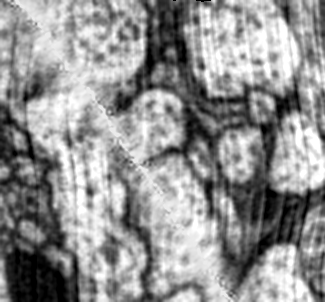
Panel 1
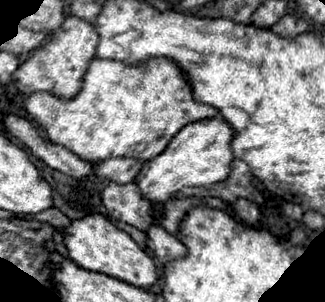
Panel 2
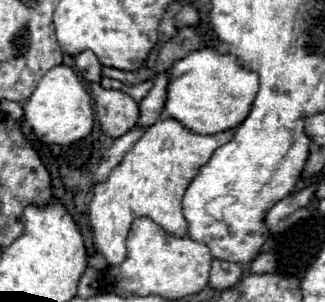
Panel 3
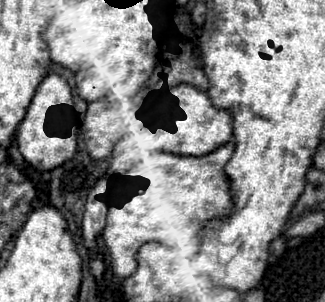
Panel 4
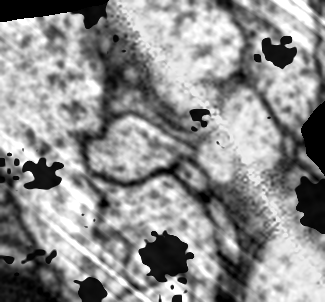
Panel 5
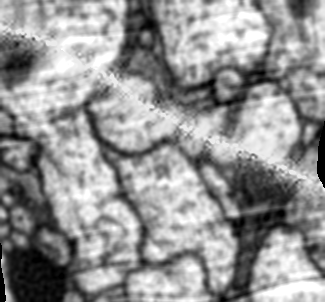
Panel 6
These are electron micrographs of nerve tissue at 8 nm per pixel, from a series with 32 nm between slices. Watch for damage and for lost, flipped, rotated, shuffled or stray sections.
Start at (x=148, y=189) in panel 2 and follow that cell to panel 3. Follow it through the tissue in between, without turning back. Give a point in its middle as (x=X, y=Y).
(x=209, y=94)

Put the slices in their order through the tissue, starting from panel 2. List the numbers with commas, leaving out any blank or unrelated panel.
2, 4, 5, 1, 6, 3

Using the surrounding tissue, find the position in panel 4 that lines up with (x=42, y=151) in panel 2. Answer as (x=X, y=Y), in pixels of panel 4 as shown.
(x=91, y=240)

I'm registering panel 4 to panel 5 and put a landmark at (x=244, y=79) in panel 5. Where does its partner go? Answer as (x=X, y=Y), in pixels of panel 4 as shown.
(x=50, y=72)

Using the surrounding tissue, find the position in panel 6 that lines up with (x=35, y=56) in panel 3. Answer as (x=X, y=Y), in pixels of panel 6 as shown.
(x=294, y=71)

